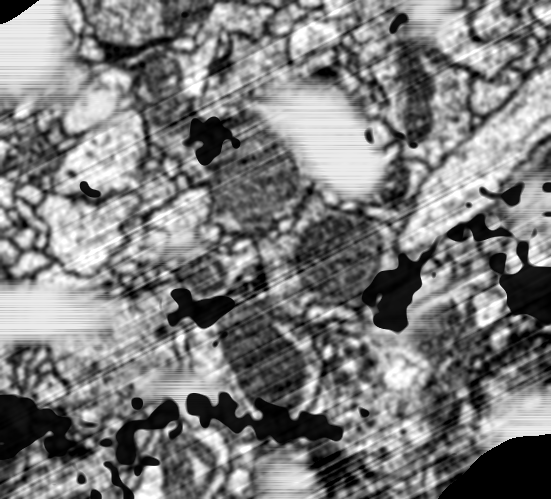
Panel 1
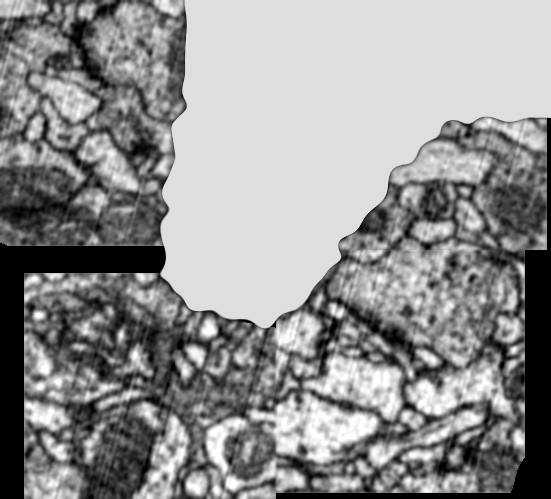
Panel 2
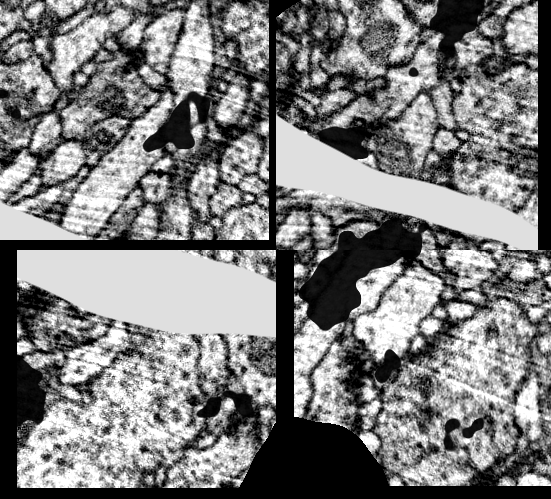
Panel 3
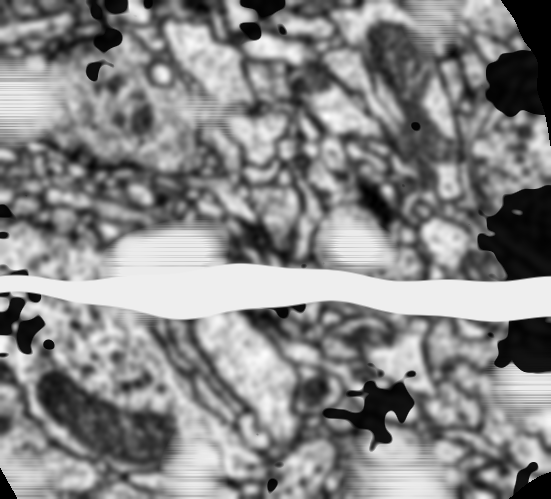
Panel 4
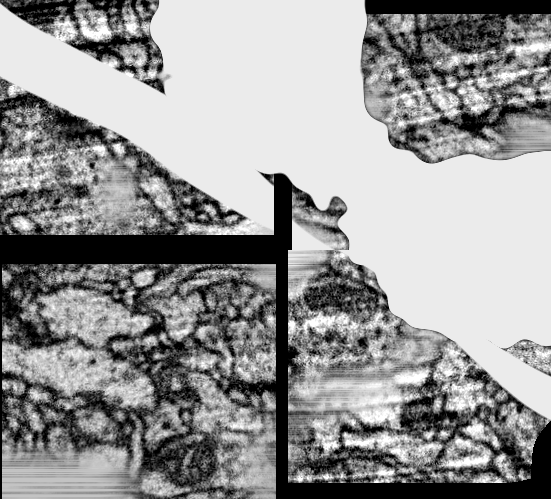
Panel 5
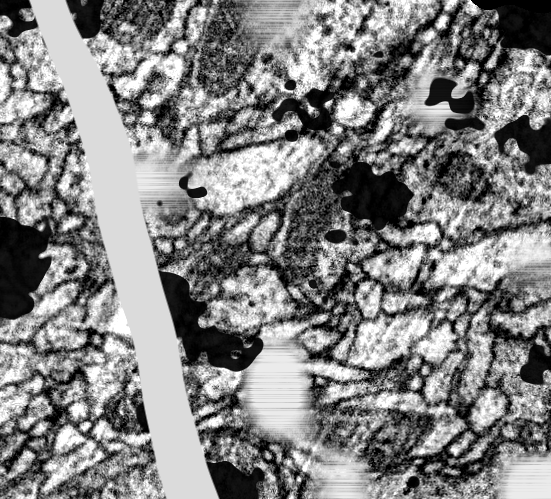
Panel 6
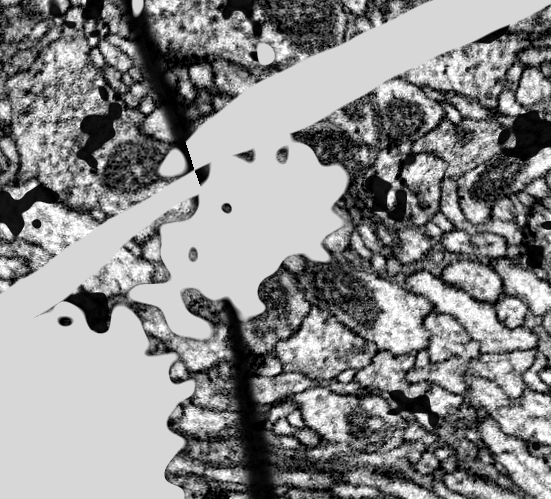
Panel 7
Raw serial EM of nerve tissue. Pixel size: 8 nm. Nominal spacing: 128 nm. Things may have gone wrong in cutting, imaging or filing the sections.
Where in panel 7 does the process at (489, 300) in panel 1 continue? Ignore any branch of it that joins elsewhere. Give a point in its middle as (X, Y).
(405, 112)

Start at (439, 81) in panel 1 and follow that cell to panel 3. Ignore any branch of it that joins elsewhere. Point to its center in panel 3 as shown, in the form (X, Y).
(113, 89)

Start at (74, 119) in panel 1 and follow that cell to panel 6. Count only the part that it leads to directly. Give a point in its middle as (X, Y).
(483, 413)

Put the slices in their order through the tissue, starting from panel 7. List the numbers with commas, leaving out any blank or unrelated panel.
7, 6, 4, 5, 3, 2, 1

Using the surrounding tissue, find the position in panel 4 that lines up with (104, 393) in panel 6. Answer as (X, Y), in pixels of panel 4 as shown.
(471, 337)

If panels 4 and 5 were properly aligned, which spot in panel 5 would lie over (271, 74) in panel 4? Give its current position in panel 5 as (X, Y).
(127, 347)

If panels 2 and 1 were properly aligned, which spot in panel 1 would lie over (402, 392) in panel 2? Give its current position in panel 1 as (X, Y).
(63, 272)

